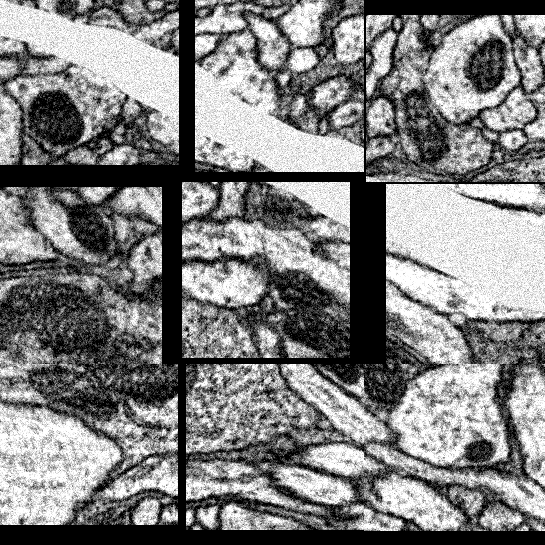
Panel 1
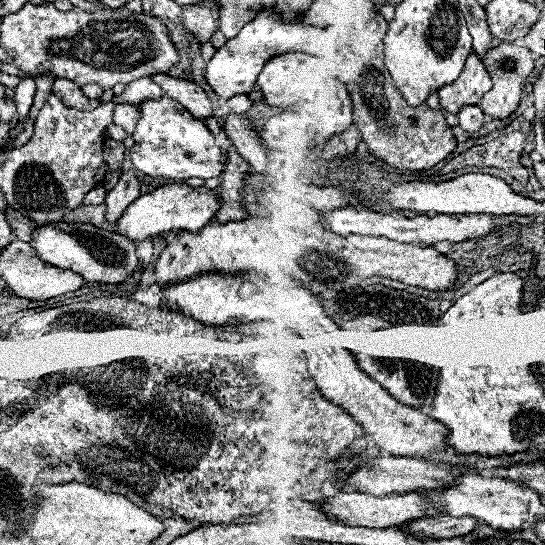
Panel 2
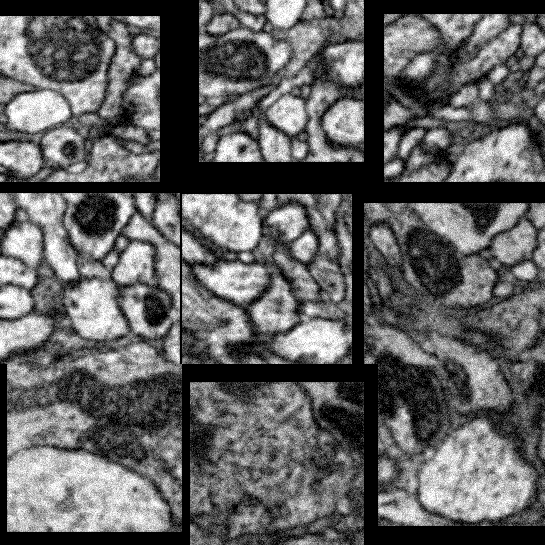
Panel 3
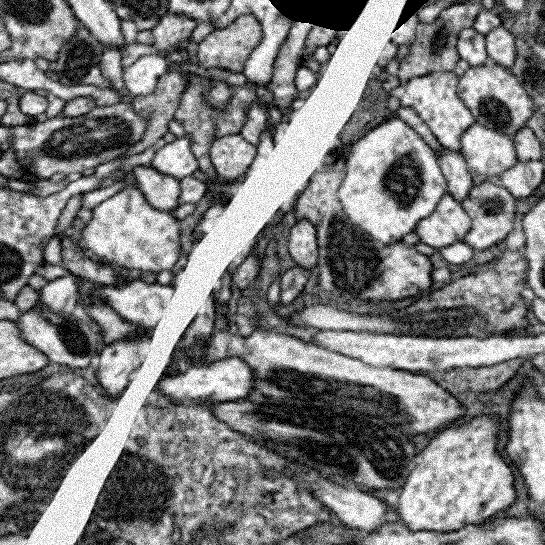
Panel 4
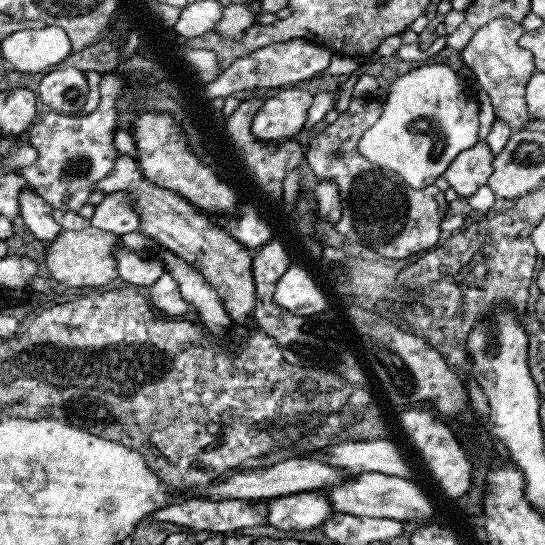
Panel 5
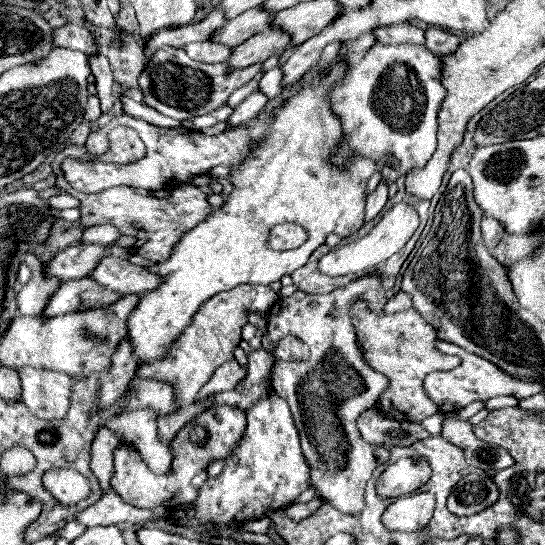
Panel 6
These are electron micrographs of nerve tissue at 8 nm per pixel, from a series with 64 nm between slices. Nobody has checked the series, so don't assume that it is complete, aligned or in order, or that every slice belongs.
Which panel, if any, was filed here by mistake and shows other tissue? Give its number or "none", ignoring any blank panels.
6

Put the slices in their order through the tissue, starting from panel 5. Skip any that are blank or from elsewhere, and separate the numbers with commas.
5, 3, 4, 1, 2

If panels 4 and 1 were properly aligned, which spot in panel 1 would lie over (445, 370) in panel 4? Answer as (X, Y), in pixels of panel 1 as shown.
(471, 320)

